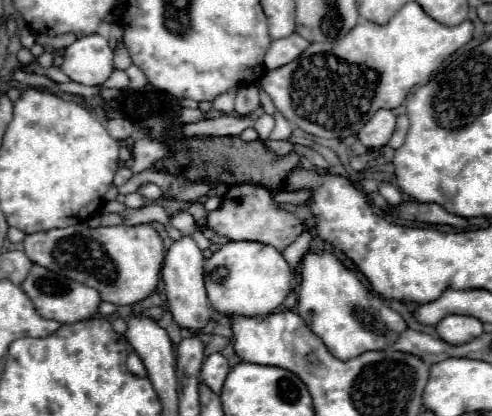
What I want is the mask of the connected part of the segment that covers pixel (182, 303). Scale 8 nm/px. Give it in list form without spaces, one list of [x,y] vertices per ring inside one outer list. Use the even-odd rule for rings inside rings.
[[[182,237],[180,241],[174,241],[164,259],[162,281],[164,281],[164,291],[168,299],[168,311],[172,313],[172,319],[180,329],[192,329],[192,331],[202,329],[212,317],[212,309],[208,305],[208,297],[204,289],[204,267],[202,265],[204,265],[202,251],[198,249],[192,237]]]

